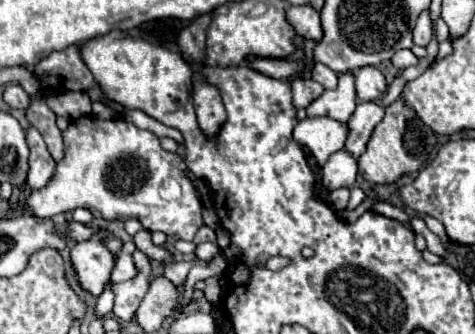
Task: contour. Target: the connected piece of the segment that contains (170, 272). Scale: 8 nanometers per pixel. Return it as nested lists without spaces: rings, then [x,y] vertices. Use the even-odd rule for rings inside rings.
[[[168,262],[164,264],[166,270],[164,270],[164,276],[172,282],[172,284],[182,284],[190,272],[190,268],[194,266],[194,262]]]

